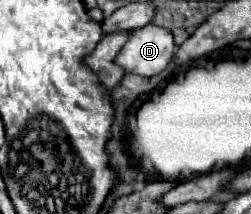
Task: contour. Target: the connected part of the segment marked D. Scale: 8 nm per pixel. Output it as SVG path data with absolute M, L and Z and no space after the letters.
M156 24L132 30L130 40L120 50L116 62L126 68L126 72L138 76L156 76L160 74L170 60L174 58L174 38L172 32Z

